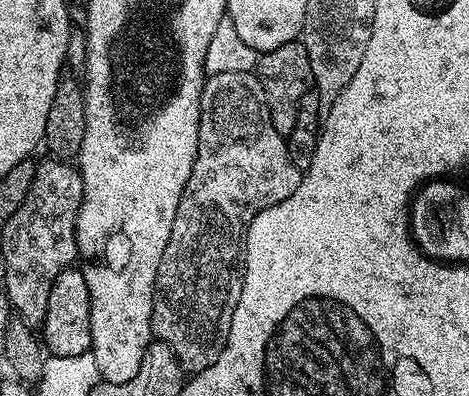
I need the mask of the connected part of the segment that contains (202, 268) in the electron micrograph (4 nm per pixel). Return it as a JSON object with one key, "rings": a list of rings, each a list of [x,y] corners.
{"rings":[[[251,72],[216,73],[211,75],[202,86],[202,109],[200,110],[200,122],[198,123],[198,153],[196,162],[192,166],[192,174],[186,183],[184,194],[180,198],[180,206],[176,210],[176,218],[172,222],[172,234],[168,238],[168,246],[164,246],[164,258],[160,258],[160,266],[154,283],[154,309],[152,310],[152,332],[157,339],[163,340],[171,350],[178,355],[179,362],[187,373],[203,372],[226,349],[228,334],[232,326],[232,314],[236,310],[236,302],[240,302],[242,293],[243,265],[240,261],[244,256],[244,237],[247,228],[250,227],[252,218],[263,212],[265,208],[278,204],[284,198],[288,198],[300,186],[304,172],[296,167],[290,157],[290,145],[287,137],[281,136],[272,126],[270,108],[266,105],[266,89],[259,77]]]}

